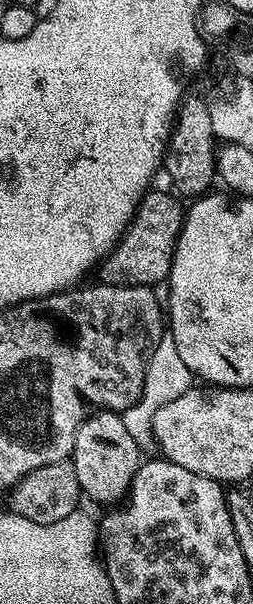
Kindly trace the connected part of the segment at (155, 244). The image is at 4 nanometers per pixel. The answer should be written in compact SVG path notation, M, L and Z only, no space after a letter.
M149 189L141 195L140 204L123 237L116 242L116 248L98 264L101 284L110 287L152 287L167 280L186 210L185 204L180 204L181 200L171 190L168 191Z

